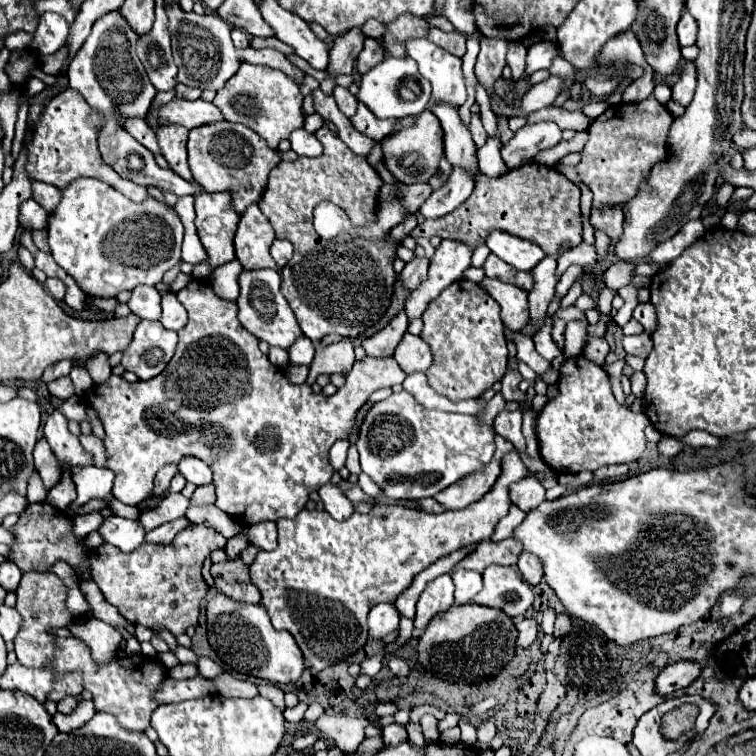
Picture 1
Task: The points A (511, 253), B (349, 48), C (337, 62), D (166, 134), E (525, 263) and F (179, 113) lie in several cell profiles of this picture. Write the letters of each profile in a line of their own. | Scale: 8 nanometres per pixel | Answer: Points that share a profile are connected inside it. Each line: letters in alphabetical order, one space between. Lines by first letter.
A E
B C
D
F

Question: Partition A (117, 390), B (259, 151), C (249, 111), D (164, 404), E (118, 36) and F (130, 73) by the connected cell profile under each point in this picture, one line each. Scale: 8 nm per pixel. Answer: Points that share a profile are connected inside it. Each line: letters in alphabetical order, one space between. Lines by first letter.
A D
B
C
E F

